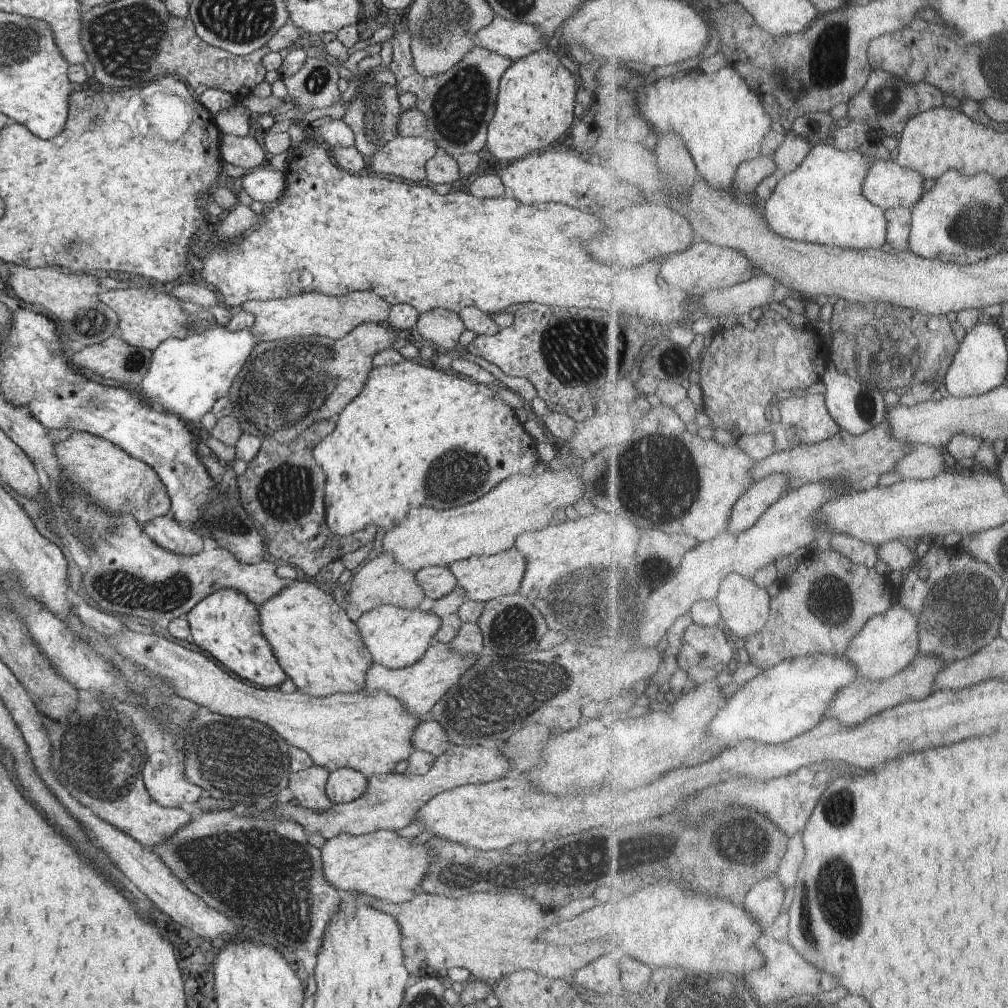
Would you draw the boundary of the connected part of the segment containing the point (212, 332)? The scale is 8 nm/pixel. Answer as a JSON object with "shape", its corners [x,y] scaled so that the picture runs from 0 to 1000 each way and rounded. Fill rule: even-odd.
{"shape":[[[219,322],[182,336],[167,335],[152,348],[151,359],[138,381],[139,391],[153,407],[195,422],[217,395],[227,391],[236,369],[256,340],[258,333],[252,333],[249,325],[230,329]]]}

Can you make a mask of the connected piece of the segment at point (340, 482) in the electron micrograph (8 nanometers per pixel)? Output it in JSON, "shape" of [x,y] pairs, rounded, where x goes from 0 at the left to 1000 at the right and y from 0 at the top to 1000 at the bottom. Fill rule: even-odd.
{"shape":[[[401,356],[392,362],[370,364],[365,371],[365,377],[363,377],[359,389],[352,393],[351,397],[337,409],[331,425],[319,437],[315,438],[310,446],[313,458],[319,463],[322,470],[323,520],[331,531],[344,533],[355,528],[355,526],[359,526],[359,524],[363,524],[365,520],[371,521],[374,525],[380,524],[382,526],[395,522],[395,520],[399,520],[407,506],[415,503],[427,502],[433,506],[435,504],[440,506],[440,504],[452,504],[452,502],[464,500],[464,498],[480,492],[482,488],[486,488],[504,472],[528,471],[531,461],[537,457],[536,450],[532,446],[533,440],[534,438],[520,426],[518,418],[513,415],[513,409],[502,402],[491,385],[456,375],[456,372],[445,366],[421,363],[413,356]]]}

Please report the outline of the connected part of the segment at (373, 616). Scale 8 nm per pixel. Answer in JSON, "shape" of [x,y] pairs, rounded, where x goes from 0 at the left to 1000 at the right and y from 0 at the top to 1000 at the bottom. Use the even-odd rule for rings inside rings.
{"shape":[[[389,599],[379,600],[361,610],[353,616],[357,631],[372,659],[381,659],[385,663],[398,664],[413,659],[427,640],[433,637],[433,627],[437,625],[438,615],[427,607],[413,603],[397,603]]]}

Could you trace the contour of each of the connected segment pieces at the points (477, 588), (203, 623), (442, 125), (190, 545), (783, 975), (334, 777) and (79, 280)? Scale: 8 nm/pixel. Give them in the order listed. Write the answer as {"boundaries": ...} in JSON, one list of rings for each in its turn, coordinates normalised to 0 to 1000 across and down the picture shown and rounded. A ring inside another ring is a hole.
{"boundaries":[[[[508,543],[488,552],[466,552],[464,555],[449,558],[445,564],[450,569],[454,582],[460,583],[463,595],[481,598],[497,591],[515,587],[522,565],[522,556],[516,546]]],[[[220,583],[201,593],[186,610],[190,637],[206,647],[240,675],[246,675],[262,683],[278,682],[285,672],[278,661],[268,637],[260,630],[256,600],[250,599],[242,589],[232,583]]],[[[401,24],[393,27],[393,33],[387,40],[390,56],[385,66],[393,75],[396,94],[407,91],[413,95],[412,107],[421,111],[425,119],[424,132],[435,143],[435,148],[440,149],[452,160],[458,154],[476,151],[483,144],[484,124],[492,109],[498,74],[509,61],[472,43],[446,69],[421,77],[411,67],[408,40],[409,36]]],[[[165,511],[155,512],[143,520],[144,528],[163,546],[179,550],[179,552],[192,552],[201,547],[200,531],[195,526],[183,524],[177,517]]],[[[761,925],[752,933],[750,938],[762,948],[762,956],[754,962],[743,964],[740,970],[752,987],[754,994],[770,996],[774,992],[782,992],[782,990],[796,988],[796,986],[812,988],[819,982],[827,982],[831,978],[831,972],[827,972],[825,968],[819,968],[819,964],[815,964],[813,960],[804,956],[794,944],[790,944],[790,940],[784,935],[774,935]]],[[[336,762],[329,765],[323,776],[323,790],[333,797],[349,796],[363,786],[365,773],[348,762]]],[[[9,264],[6,277],[8,289],[16,292],[28,302],[44,304],[54,313],[55,323],[60,325],[67,335],[81,341],[92,342],[101,339],[117,328],[117,312],[99,298],[103,287],[99,284],[99,272],[70,271],[58,265],[24,266]]]]}

